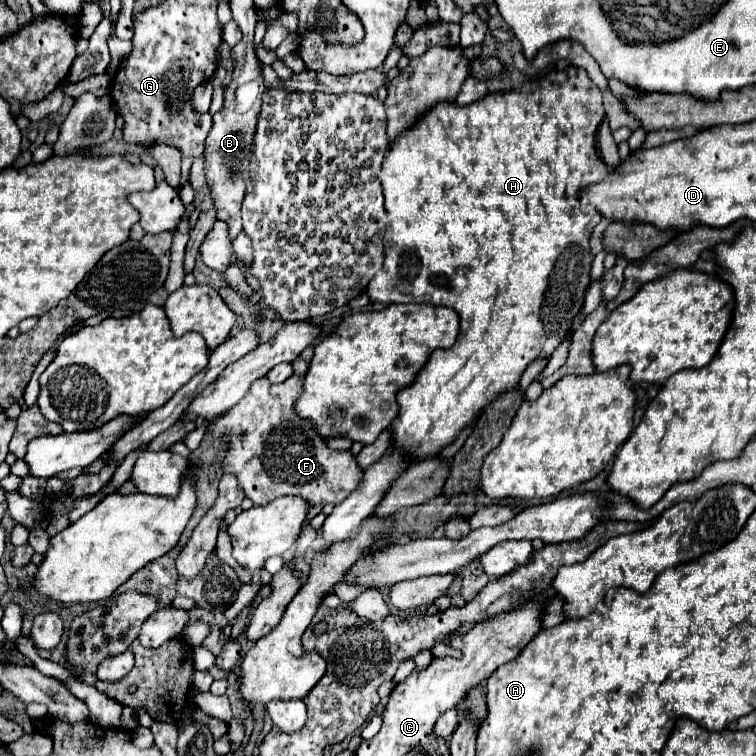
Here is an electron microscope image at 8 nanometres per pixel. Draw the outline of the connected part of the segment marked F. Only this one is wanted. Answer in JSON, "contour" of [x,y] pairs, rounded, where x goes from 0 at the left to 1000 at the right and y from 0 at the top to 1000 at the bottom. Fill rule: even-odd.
{"contour":[[[388,495],[372,508],[358,508],[353,500],[337,503],[332,513],[327,516],[327,521],[321,524],[321,529],[276,563],[279,577],[303,577],[306,587],[295,608],[295,622],[298,624],[306,622],[308,627],[313,627],[316,643],[321,646],[324,656],[335,661],[337,669],[351,669],[369,656],[398,656],[409,667],[422,667],[422,664],[451,667],[464,653],[464,648],[470,648],[470,643],[478,638],[480,624],[475,622],[462,595],[459,598],[435,595],[430,582],[411,566],[396,571],[396,563],[401,561],[401,556],[390,550],[388,534],[401,519],[401,500],[403,497],[398,495]]]}

